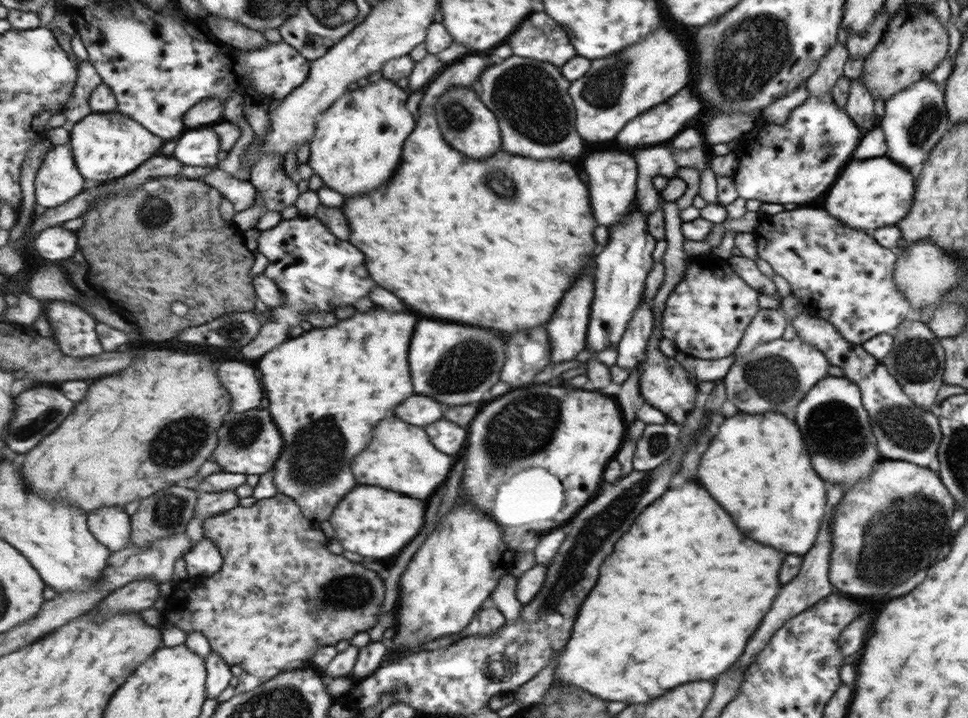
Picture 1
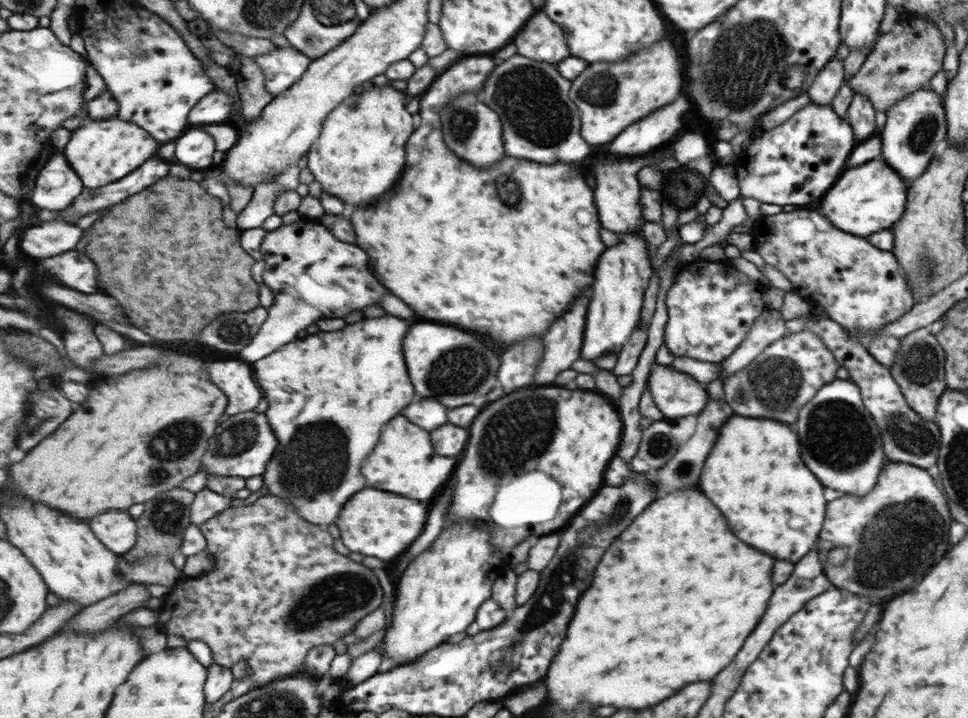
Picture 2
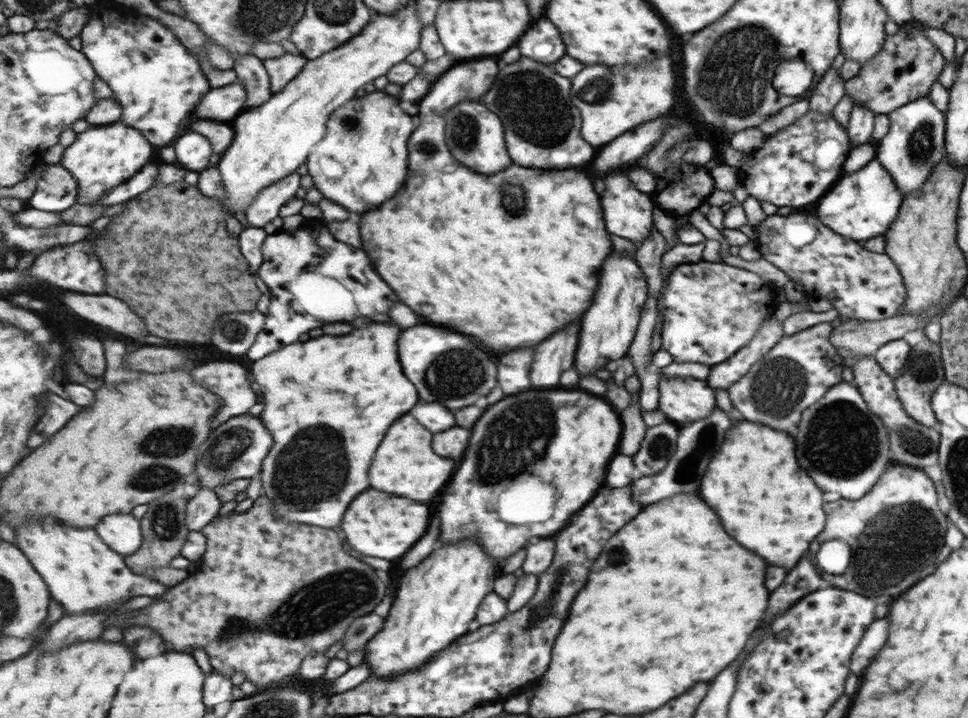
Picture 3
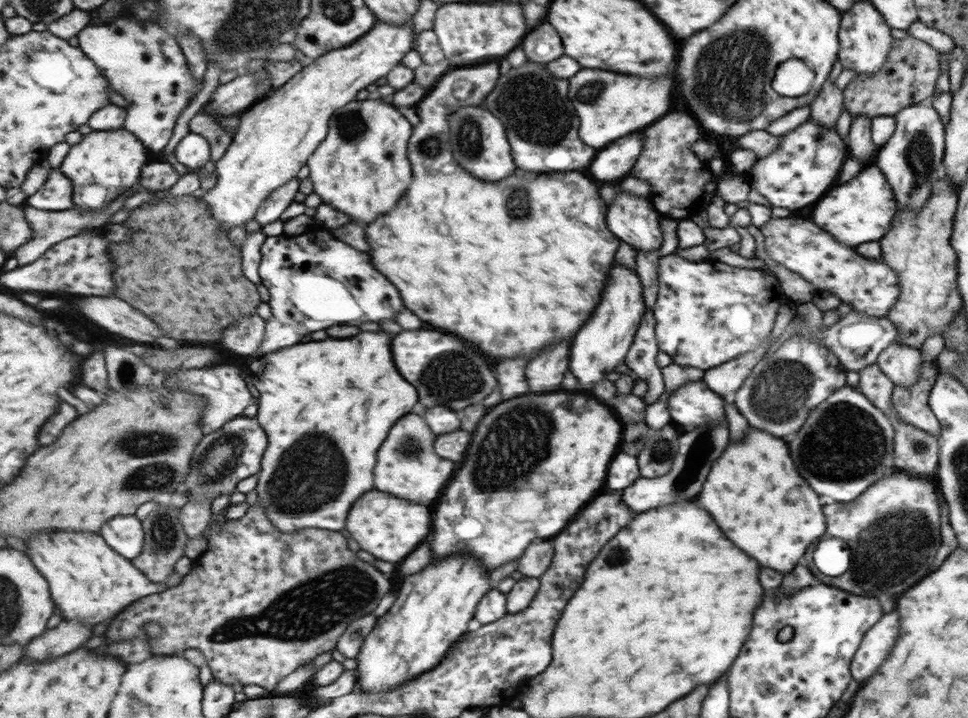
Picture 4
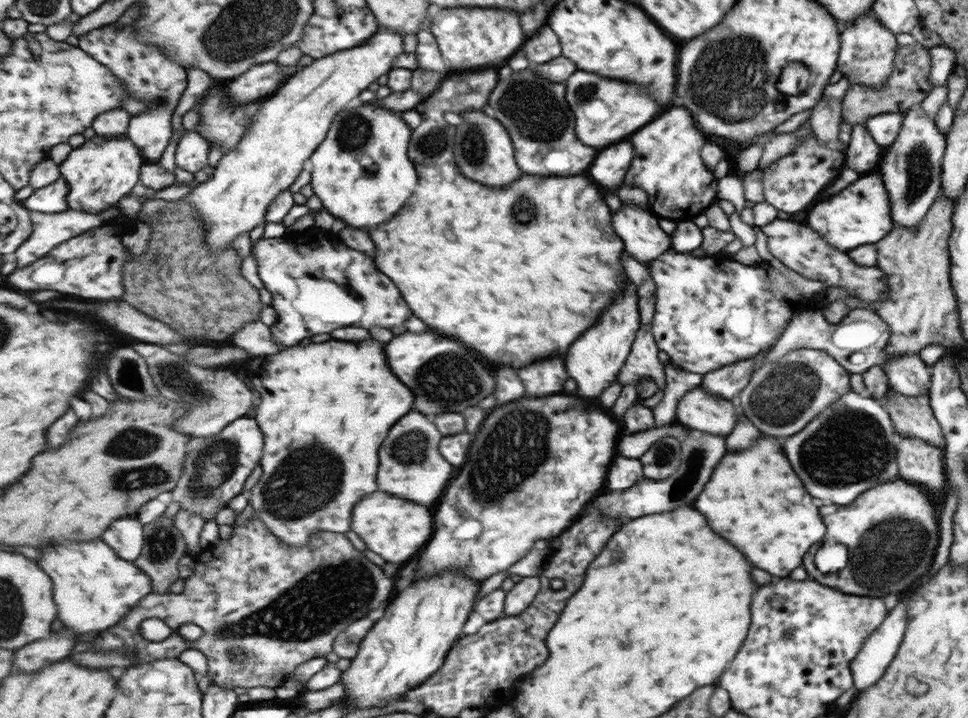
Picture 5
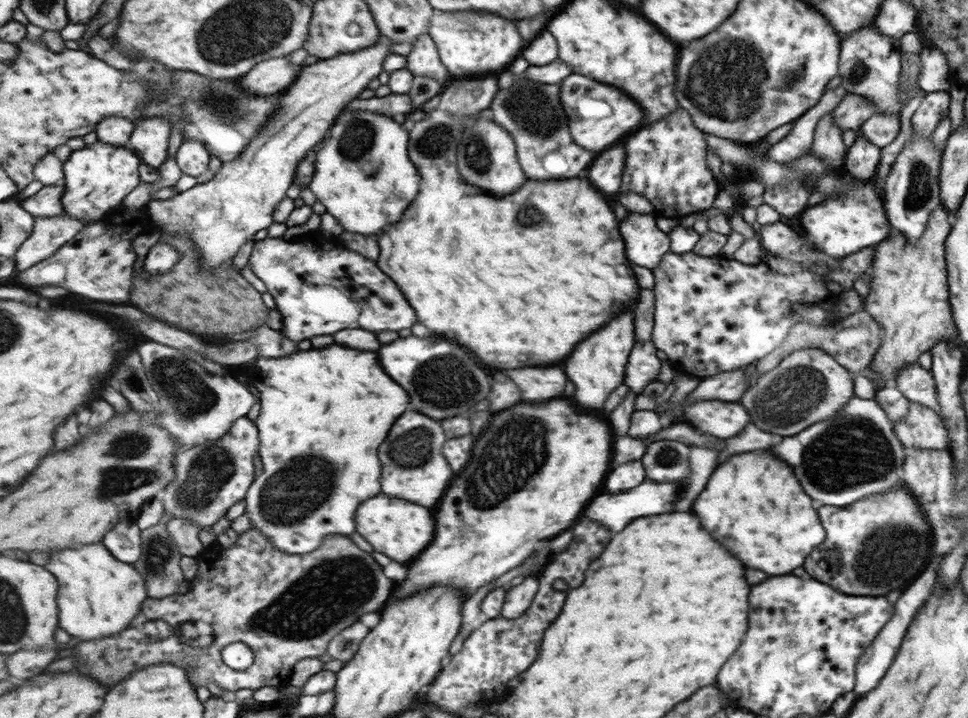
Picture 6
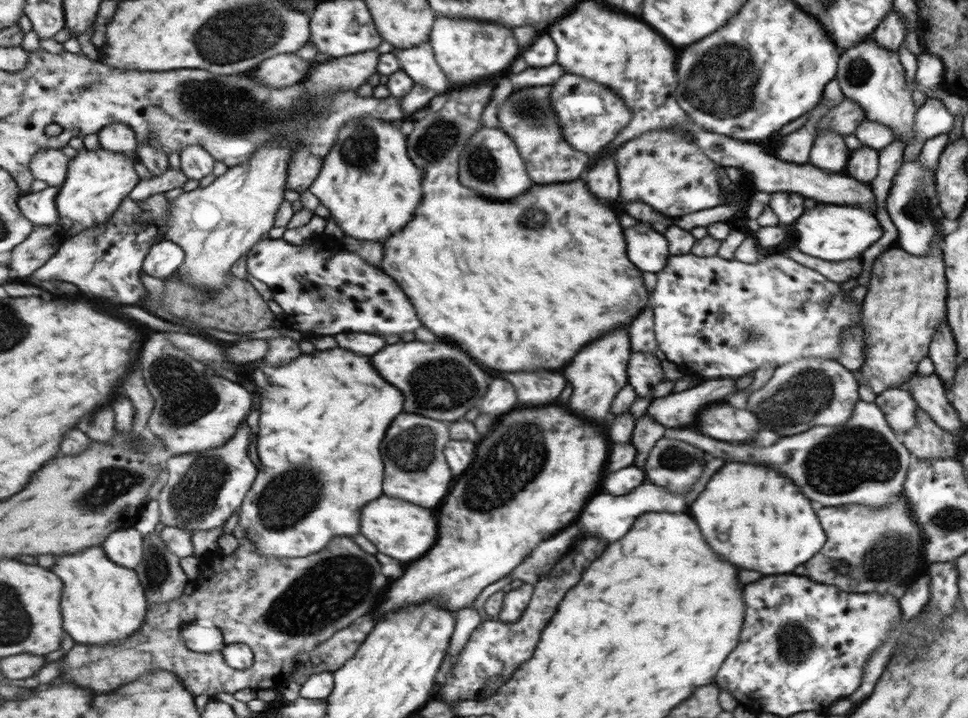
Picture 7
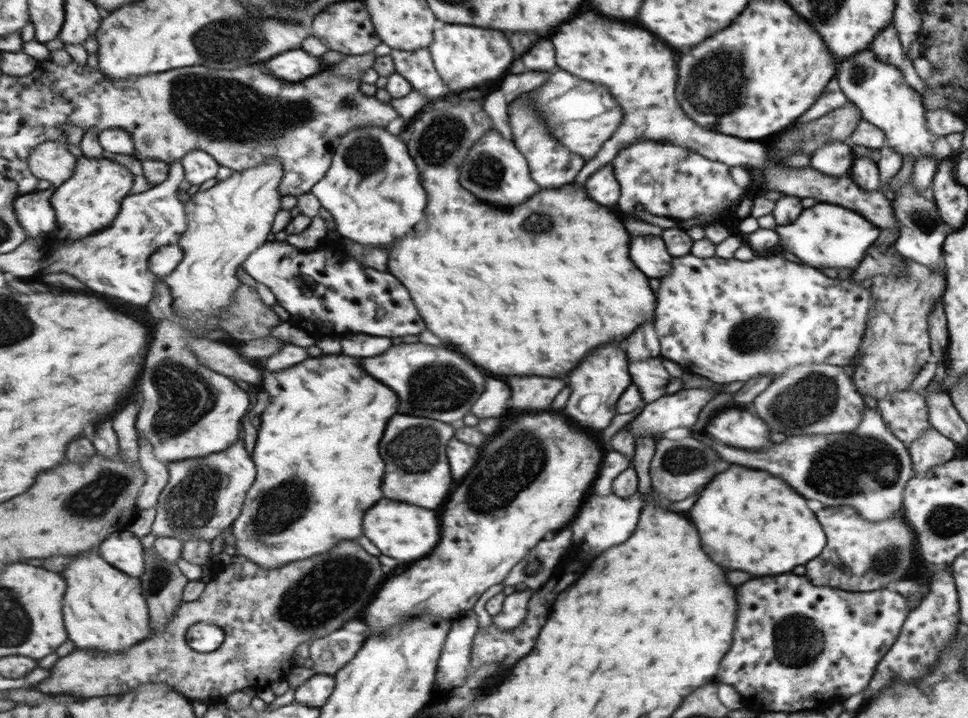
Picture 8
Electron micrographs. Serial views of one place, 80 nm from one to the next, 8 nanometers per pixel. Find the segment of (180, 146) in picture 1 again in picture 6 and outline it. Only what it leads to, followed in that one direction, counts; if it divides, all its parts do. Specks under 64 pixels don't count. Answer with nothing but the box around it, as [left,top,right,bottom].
[175,140,212,177]

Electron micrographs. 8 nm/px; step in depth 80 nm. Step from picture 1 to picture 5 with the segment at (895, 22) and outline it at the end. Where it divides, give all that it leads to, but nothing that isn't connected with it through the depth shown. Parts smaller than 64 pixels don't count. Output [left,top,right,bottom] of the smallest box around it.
[839,43,932,126]

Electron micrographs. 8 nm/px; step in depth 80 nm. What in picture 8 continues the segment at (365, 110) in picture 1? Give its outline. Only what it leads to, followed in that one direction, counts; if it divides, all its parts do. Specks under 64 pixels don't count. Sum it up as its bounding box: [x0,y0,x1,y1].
[312,124,427,248]

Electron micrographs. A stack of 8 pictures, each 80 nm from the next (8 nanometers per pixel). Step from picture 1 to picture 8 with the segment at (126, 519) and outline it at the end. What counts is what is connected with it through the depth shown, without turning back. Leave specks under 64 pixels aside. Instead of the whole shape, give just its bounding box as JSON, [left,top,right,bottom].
[99,531,145,578]

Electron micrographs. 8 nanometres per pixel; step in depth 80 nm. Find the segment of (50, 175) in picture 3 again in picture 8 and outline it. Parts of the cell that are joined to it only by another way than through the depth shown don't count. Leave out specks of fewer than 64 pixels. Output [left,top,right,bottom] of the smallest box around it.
[15,186,57,238]

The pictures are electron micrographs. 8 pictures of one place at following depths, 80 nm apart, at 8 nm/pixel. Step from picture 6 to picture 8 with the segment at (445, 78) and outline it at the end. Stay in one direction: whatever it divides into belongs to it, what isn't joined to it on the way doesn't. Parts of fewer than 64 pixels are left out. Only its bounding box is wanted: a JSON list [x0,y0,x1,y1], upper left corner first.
[392,48,449,103]

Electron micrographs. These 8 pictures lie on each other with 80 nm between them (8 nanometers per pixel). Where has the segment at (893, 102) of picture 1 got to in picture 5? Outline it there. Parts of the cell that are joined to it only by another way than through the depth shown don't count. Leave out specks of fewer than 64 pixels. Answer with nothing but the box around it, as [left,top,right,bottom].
[877,107,947,229]

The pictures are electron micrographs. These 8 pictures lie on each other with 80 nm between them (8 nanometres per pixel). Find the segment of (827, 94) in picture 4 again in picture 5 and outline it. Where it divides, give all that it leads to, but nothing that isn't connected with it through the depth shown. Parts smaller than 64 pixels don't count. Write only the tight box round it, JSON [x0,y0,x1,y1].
[809,96,841,147]

